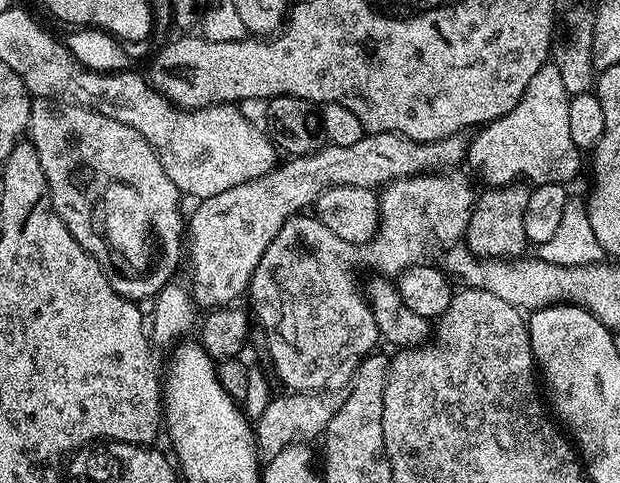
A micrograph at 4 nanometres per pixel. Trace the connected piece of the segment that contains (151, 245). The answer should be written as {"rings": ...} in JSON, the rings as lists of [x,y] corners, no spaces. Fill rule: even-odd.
{"rings":[[[39,97],[36,98],[29,106],[29,127],[27,130],[28,140],[33,142],[35,151],[39,155],[39,163],[43,163],[43,175],[47,175],[47,183],[49,184],[49,190],[53,196],[53,210],[59,215],[59,219],[63,219],[63,223],[67,227],[67,231],[71,231],[71,235],[75,235],[75,239],[83,246],[90,255],[97,260],[101,270],[107,275],[107,279],[111,283],[111,287],[119,295],[129,298],[131,301],[136,301],[138,303],[144,302],[144,297],[149,297],[148,299],[156,298],[158,291],[163,288],[163,286],[169,284],[170,281],[174,280],[175,274],[173,273],[177,269],[177,264],[182,264],[183,261],[183,232],[186,230],[186,222],[183,220],[183,213],[181,217],[181,201],[183,202],[183,194],[175,187],[175,183],[171,183],[171,179],[167,179],[167,171],[163,171],[163,163],[159,163],[159,159],[155,155],[155,151],[151,147],[151,143],[147,143],[147,139],[143,139],[143,135],[139,135],[139,131],[135,131],[135,127],[127,127],[127,123],[119,123],[115,119],[107,119],[107,115],[99,115],[99,111],[91,111],[87,107],[82,105],[75,105],[72,101],[59,101],[51,97]]]}

